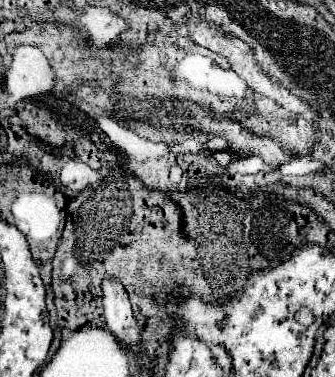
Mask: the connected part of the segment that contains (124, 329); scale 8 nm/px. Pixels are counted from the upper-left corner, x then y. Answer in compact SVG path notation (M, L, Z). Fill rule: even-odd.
M104 279L102 283L102 303L108 329L118 337L124 347L130 347L136 357L140 357L140 333L126 295L126 289L118 279Z

